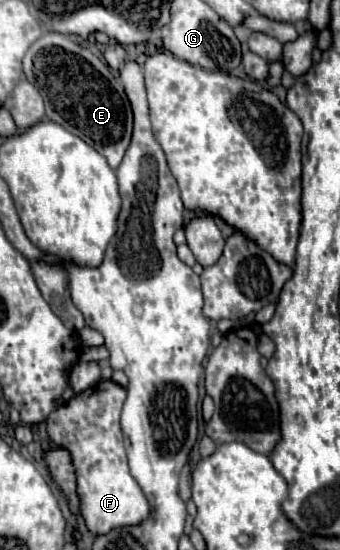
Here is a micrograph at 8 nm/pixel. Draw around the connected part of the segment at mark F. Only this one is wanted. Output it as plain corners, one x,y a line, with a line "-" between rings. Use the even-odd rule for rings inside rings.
101,380
85,392
73,396
69,402
61,404
47,418
47,432
53,444
65,446
77,470
77,490
81,498
81,514
87,528
93,534
107,534
115,528
143,524
151,516
151,506
143,496
143,490
129,474
119,414
125,402
125,390
111,382
-
89,438
89,446
87,446

